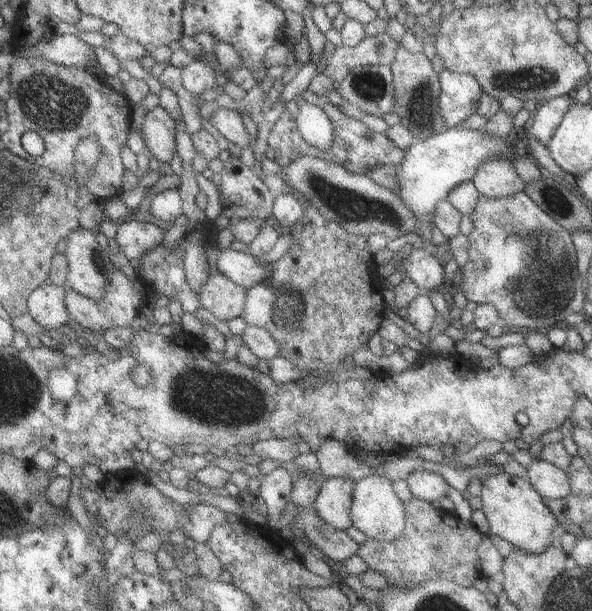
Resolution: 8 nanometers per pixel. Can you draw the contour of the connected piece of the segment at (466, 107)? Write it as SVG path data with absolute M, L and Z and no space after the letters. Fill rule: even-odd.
M447 69L438 74L438 79L437 108L447 129L457 127L475 114L483 93L481 85L474 76Z

